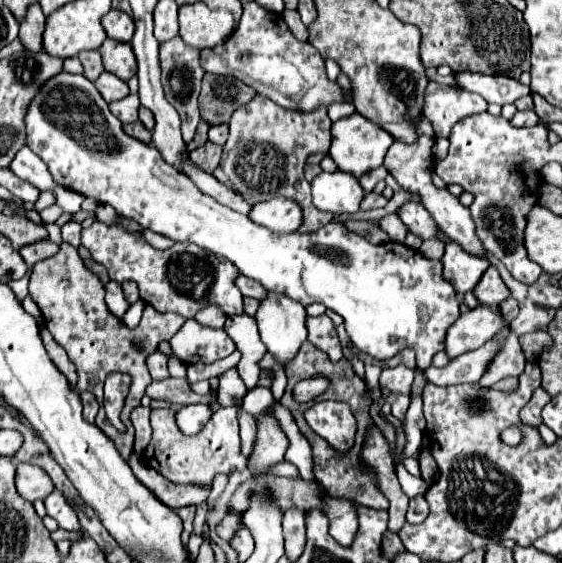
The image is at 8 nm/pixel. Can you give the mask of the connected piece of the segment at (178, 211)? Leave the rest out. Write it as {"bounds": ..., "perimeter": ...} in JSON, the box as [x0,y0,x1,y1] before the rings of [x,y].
{"bounds":[25,71,459,369],"perimeter":[[[61,71],[45,81],[27,107],[25,131],[27,147],[31,147],[45,161],[55,183],[115,207],[117,213],[135,219],[145,229],[173,241],[191,241],[215,255],[229,259],[245,277],[259,281],[269,291],[287,295],[301,305],[323,303],[327,309],[333,309],[345,319],[345,329],[351,343],[375,359],[391,359],[399,351],[411,347],[417,355],[417,367],[427,369],[431,365],[431,357],[443,349],[447,327],[459,317],[457,295],[453,287],[441,279],[441,261],[429,261],[417,249],[391,241],[373,245],[361,235],[347,231],[341,221],[335,219],[313,235],[279,235],[255,225],[249,217],[235,213],[217,201],[211,205],[211,197],[201,193],[187,175],[165,163],[155,147],[123,133],[119,119],[111,115],[105,99],[83,75]]]}

